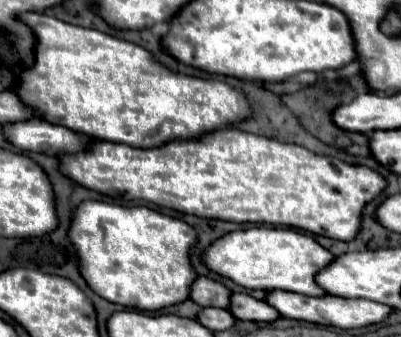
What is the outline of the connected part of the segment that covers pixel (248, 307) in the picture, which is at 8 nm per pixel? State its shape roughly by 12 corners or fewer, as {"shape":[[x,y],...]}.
{"shape":[[232,293],[228,311],[240,321],[274,321],[280,317],[264,301]]}

